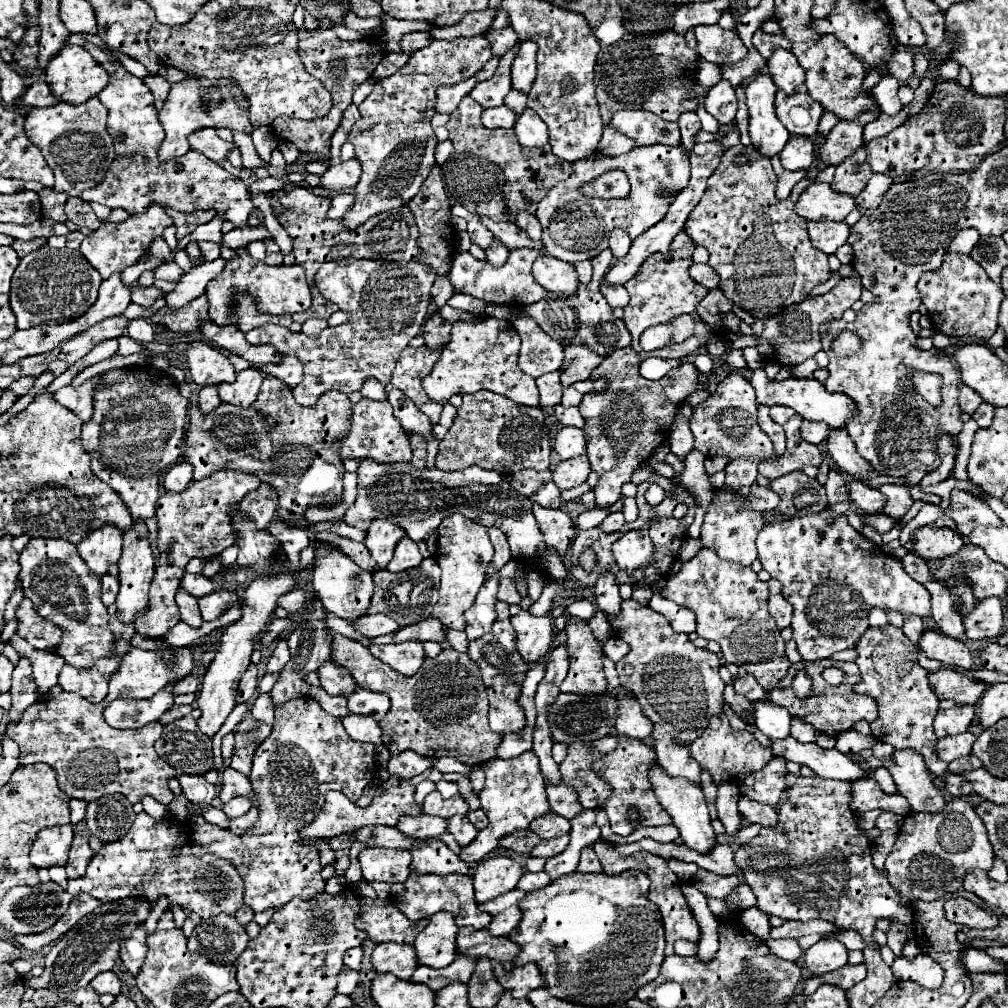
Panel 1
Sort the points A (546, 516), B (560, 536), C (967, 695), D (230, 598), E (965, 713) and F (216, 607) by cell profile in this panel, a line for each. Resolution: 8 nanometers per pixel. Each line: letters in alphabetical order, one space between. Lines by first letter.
A B
C
D F
E

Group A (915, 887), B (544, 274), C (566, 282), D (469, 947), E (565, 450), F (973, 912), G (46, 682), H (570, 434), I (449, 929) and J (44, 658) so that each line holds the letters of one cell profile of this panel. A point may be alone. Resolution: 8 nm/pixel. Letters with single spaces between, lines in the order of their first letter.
A
B C
D
E H
F
G J
I

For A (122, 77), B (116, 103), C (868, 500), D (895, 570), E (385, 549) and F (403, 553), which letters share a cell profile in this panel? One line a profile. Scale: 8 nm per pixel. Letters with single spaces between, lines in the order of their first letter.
A B
C
D
E
F

